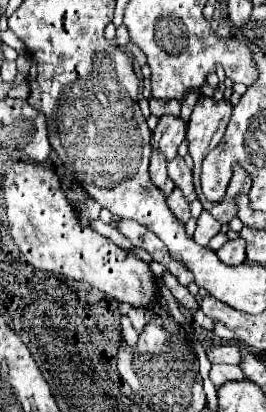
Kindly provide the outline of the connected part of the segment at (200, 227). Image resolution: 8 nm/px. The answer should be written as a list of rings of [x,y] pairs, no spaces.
[[[203,209],[201,215],[199,215],[199,219],[197,219],[197,229],[195,229],[193,239],[199,245],[207,245],[209,239],[219,233],[219,229],[221,229],[221,223],[207,209]]]

